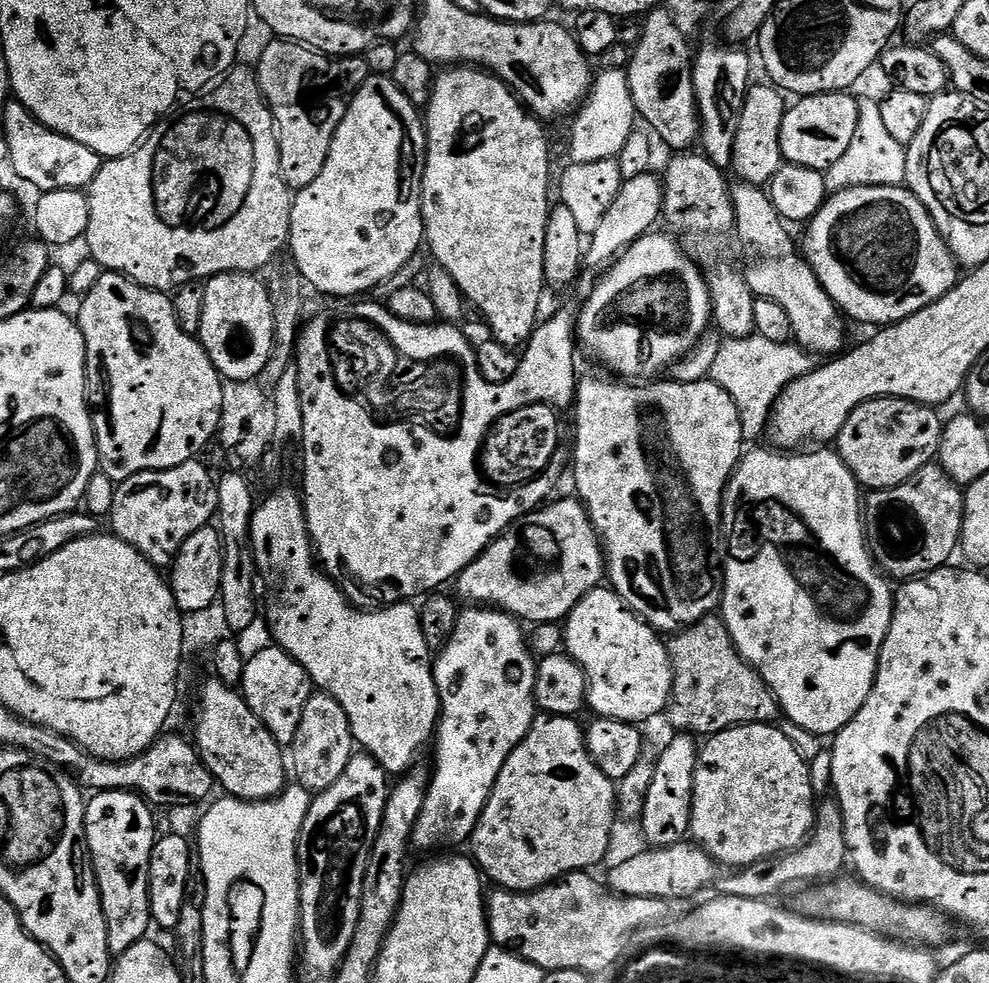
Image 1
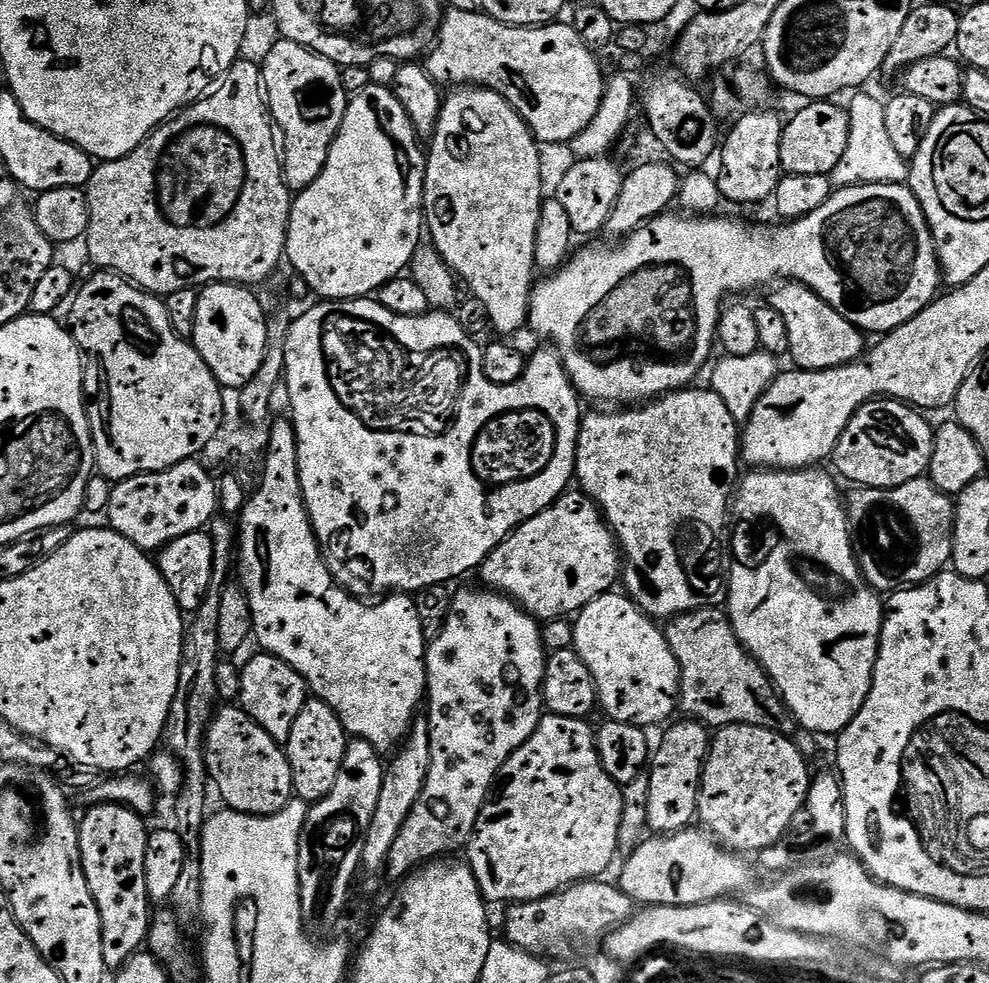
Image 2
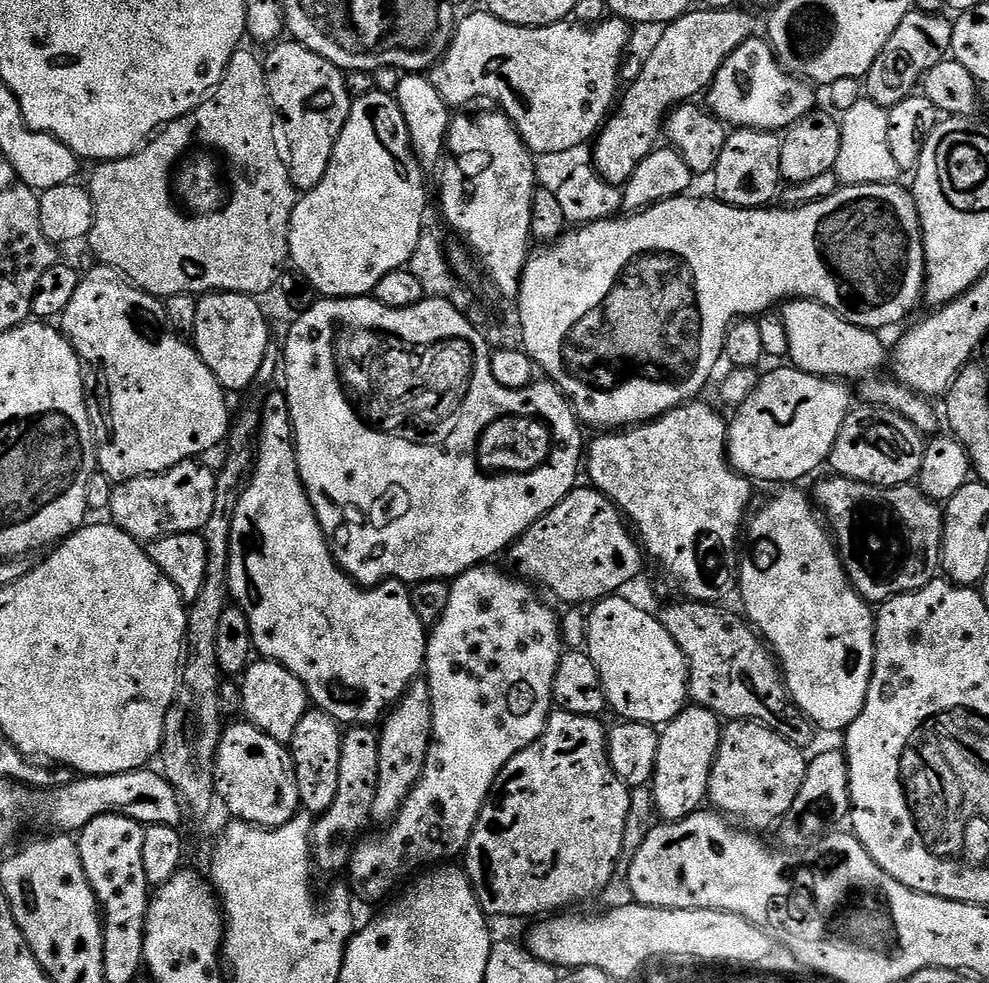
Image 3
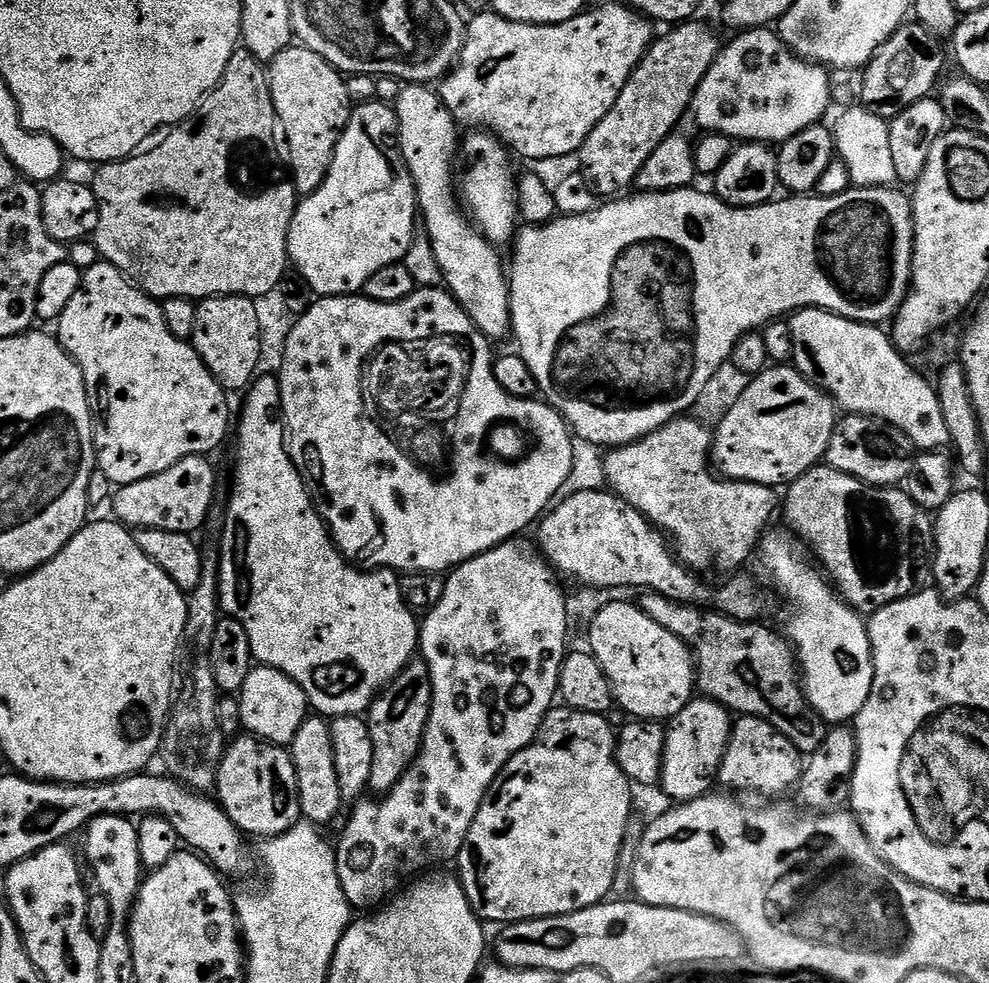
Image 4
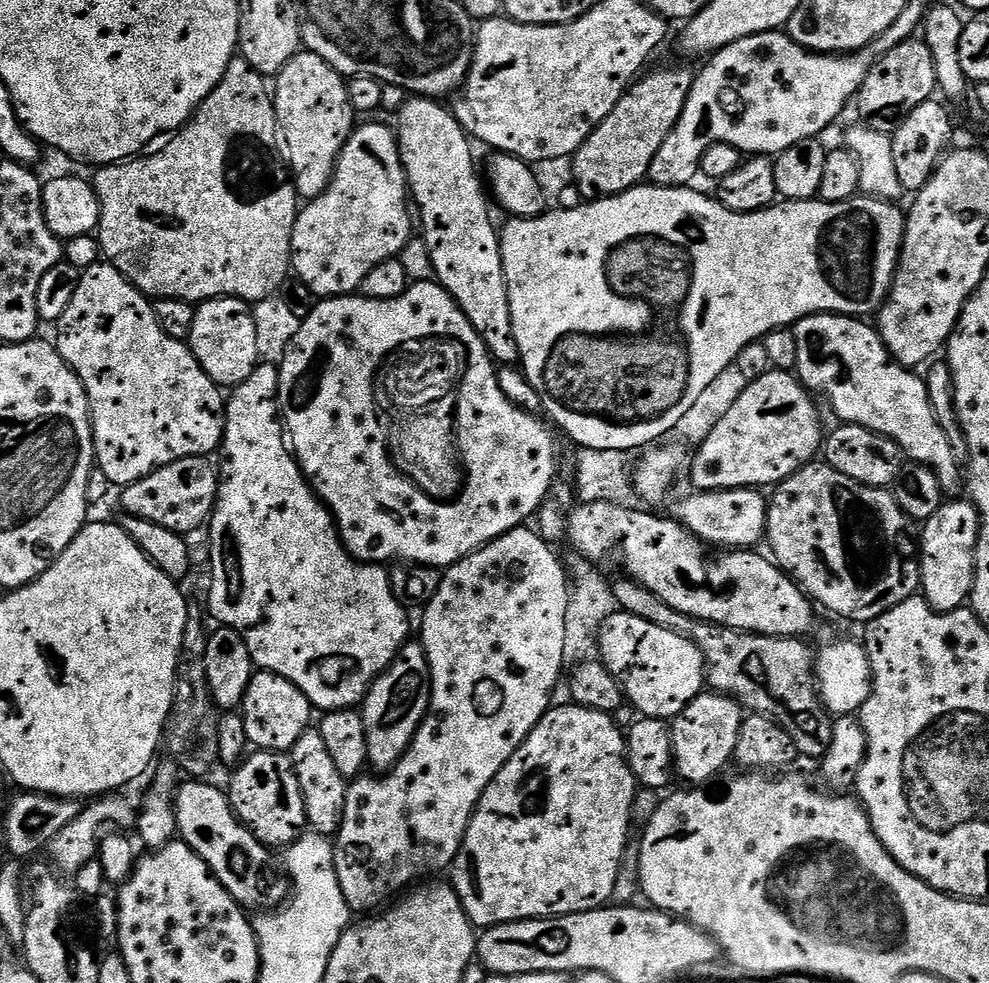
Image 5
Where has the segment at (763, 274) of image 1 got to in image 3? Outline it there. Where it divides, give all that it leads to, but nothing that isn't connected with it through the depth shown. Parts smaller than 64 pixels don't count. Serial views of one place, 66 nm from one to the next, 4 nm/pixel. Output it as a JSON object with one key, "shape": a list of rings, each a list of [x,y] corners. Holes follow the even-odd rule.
{"shape":[[[789,300],[783,308],[786,338],[790,338],[787,359],[791,367],[806,374],[847,382],[854,386],[855,395],[859,399],[861,396],[864,399],[861,401],[865,405],[889,408],[891,412],[902,414],[907,420],[914,422],[919,432],[932,434],[939,429],[936,427],[942,424],[942,420],[938,412],[936,417],[931,399],[911,392],[895,378],[887,380],[884,377],[886,352],[884,356],[884,344],[876,337],[879,335],[873,329],[854,326],[854,322],[842,318],[834,310],[822,306],[816,300]]]}

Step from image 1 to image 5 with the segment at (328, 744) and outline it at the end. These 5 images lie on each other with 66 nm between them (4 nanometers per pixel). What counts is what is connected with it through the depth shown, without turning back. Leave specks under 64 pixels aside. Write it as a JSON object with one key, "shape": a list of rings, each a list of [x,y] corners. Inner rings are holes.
{"shape":[[[319,727],[306,729],[302,738],[298,738],[298,742],[293,746],[290,755],[294,774],[298,774],[298,786],[302,790],[302,798],[306,806],[308,828],[317,836],[335,837],[340,831],[340,823],[344,817],[349,781],[334,763]]]}

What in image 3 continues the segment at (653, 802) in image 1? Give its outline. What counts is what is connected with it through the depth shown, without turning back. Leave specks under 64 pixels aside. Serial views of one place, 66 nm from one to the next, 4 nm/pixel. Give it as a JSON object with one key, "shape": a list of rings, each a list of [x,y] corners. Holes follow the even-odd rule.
{"shape":[[[687,705],[670,723],[663,725],[658,746],[658,761],[650,789],[655,811],[667,823],[699,811],[707,801],[709,778],[723,732],[719,716],[696,705]]]}

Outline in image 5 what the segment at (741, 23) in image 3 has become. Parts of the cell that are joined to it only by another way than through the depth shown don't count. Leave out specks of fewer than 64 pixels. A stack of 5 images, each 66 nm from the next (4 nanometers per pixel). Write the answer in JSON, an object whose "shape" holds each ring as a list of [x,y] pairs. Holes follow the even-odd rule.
{"shape":[[[660,68],[641,75],[610,114],[572,155],[573,181],[585,201],[617,196],[635,188],[647,177],[654,154],[670,138],[692,89],[693,69]]]}

